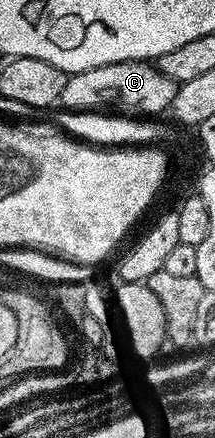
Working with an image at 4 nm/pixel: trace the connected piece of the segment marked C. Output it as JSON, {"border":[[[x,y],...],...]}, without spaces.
{"border":[[[134,55],[131,58],[114,59],[113,61],[101,62],[97,65],[89,65],[80,71],[70,72],[64,78],[61,89],[57,96],[59,107],[68,112],[102,112],[104,109],[121,109],[117,107],[136,107],[136,112],[163,111],[174,104],[179,92],[180,80],[172,73],[160,66],[158,58],[149,55]]]}

